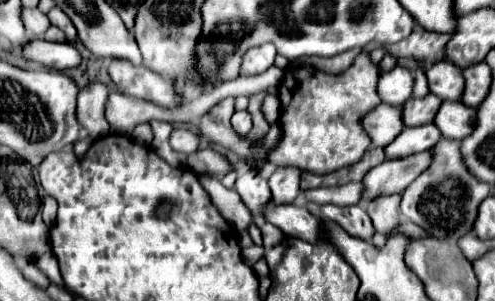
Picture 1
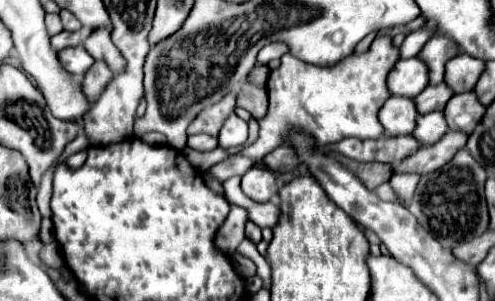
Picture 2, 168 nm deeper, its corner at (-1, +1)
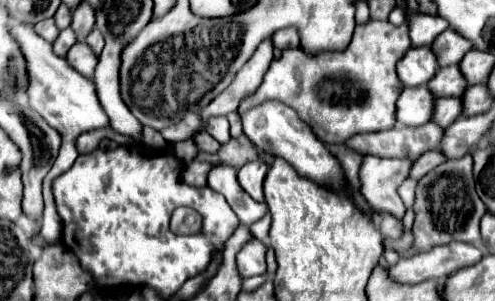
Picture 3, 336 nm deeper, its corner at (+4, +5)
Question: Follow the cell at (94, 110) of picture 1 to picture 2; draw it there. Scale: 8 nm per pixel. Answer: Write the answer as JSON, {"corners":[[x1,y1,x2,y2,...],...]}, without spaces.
{"corners":[[96,61,90,71,84,75,84,81,82,81,82,87,84,87,84,93,86,97,92,101,92,99,98,99,98,95,102,93,102,89,106,87,106,83,112,79,112,71,108,69,108,65,104,61]]}

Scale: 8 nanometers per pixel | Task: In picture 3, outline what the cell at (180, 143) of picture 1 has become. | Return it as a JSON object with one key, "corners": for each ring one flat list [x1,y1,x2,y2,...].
{"corners":[[199,131,199,133,193,137,193,141,195,141,195,145,197,145,199,151,207,151,207,153,217,153,219,147,221,147,207,131]]}

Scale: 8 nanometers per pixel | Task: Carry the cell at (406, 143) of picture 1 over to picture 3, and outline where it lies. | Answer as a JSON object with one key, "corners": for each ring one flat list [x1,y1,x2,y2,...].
{"corners":[[449,97,449,99,437,99,435,101,431,121,437,123,439,127,445,129,459,117,461,117,461,99,459,97]]}

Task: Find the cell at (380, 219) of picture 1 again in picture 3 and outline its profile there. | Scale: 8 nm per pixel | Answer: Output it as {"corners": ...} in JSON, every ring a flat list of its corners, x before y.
{"corners":[[435,149,435,151,427,151,427,153,423,153,423,155,413,163,413,167,411,167,411,171,409,171,409,177,417,181,417,179,421,179,427,171,435,169,437,165,441,165,441,161,445,161,445,155,443,155,443,153,439,153,437,149]]}

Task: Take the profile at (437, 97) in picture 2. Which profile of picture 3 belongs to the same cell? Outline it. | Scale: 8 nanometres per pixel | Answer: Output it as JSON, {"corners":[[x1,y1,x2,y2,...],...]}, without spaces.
{"corners":[[451,65,451,67,439,69,437,75,427,83,427,87,435,97,459,97,465,91,467,81,463,79,459,67]]}

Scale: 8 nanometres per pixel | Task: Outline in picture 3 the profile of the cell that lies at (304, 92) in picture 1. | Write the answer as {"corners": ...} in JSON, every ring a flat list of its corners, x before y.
{"corners":[[369,21,367,25,357,25,353,39,345,51,337,53,319,53,319,55,307,55,301,49,285,49,279,59,271,61,269,71,263,77,261,87,255,91,255,95,247,97,239,105,239,113,247,113,255,105,261,105,263,101,281,101,297,111,297,115,311,125,313,133,321,137,325,143,343,143,351,135,357,133,371,133,371,131,383,131,395,127,395,101,403,89,401,81,395,73,395,63,405,55,405,51,411,47,407,25,393,27,389,21]]}

